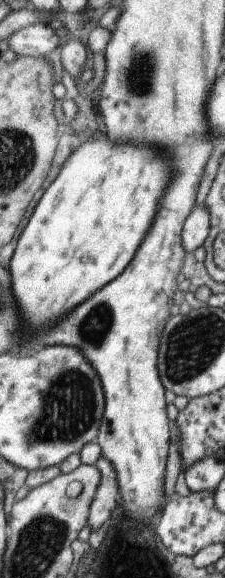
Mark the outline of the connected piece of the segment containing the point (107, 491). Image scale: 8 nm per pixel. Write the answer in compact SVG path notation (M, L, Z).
M101 455L94 464L100 470L100 483L90 504L88 524L92 532L109 525L110 516L121 498L113 464Z

